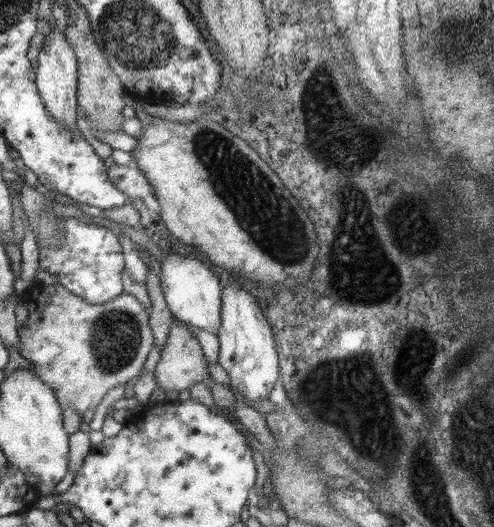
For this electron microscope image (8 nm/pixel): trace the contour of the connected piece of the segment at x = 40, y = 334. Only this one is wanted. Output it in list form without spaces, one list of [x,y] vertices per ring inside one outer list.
[[[33,283],[33,287],[19,297],[27,304],[26,322],[17,328],[19,343],[16,349],[33,364],[36,375],[47,383],[61,405],[62,420],[69,434],[81,429],[85,411],[94,411],[110,389],[127,382],[133,382],[141,374],[149,351],[153,347],[153,332],[149,326],[149,314],[145,307],[128,292],[105,303],[92,304],[73,295],[60,284]]]

